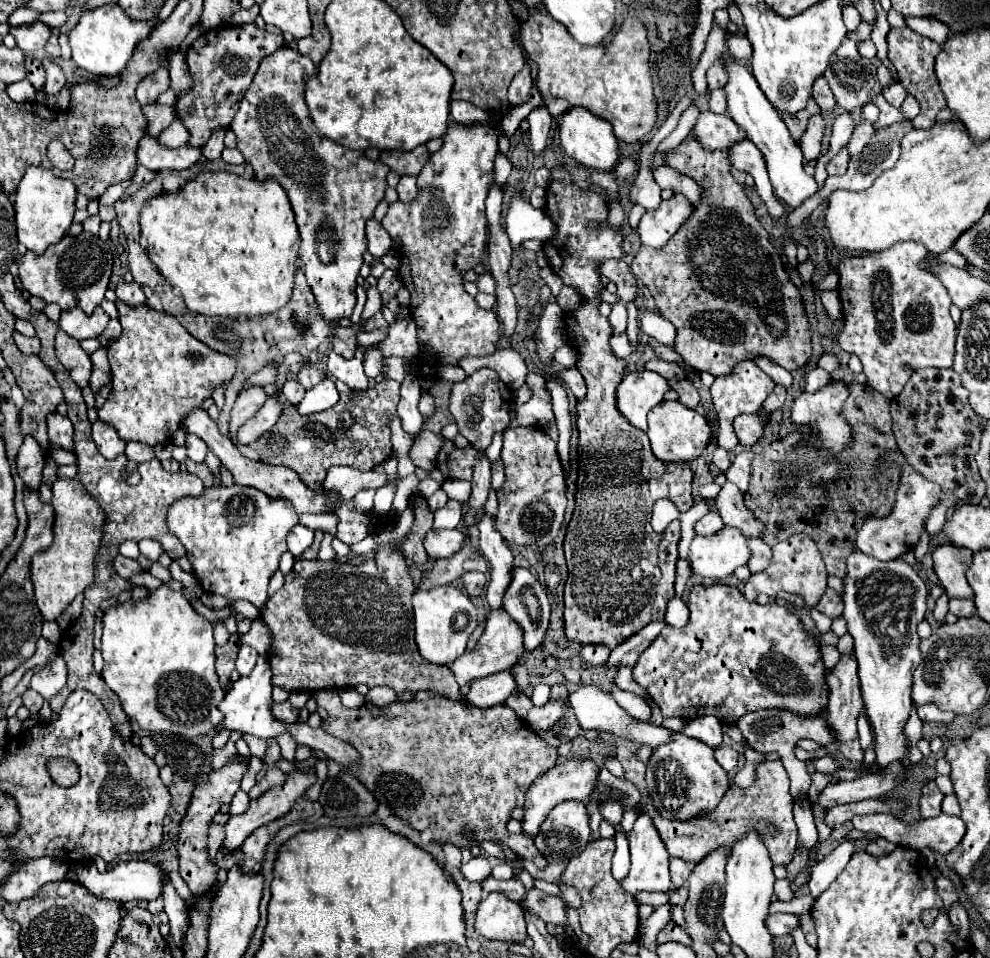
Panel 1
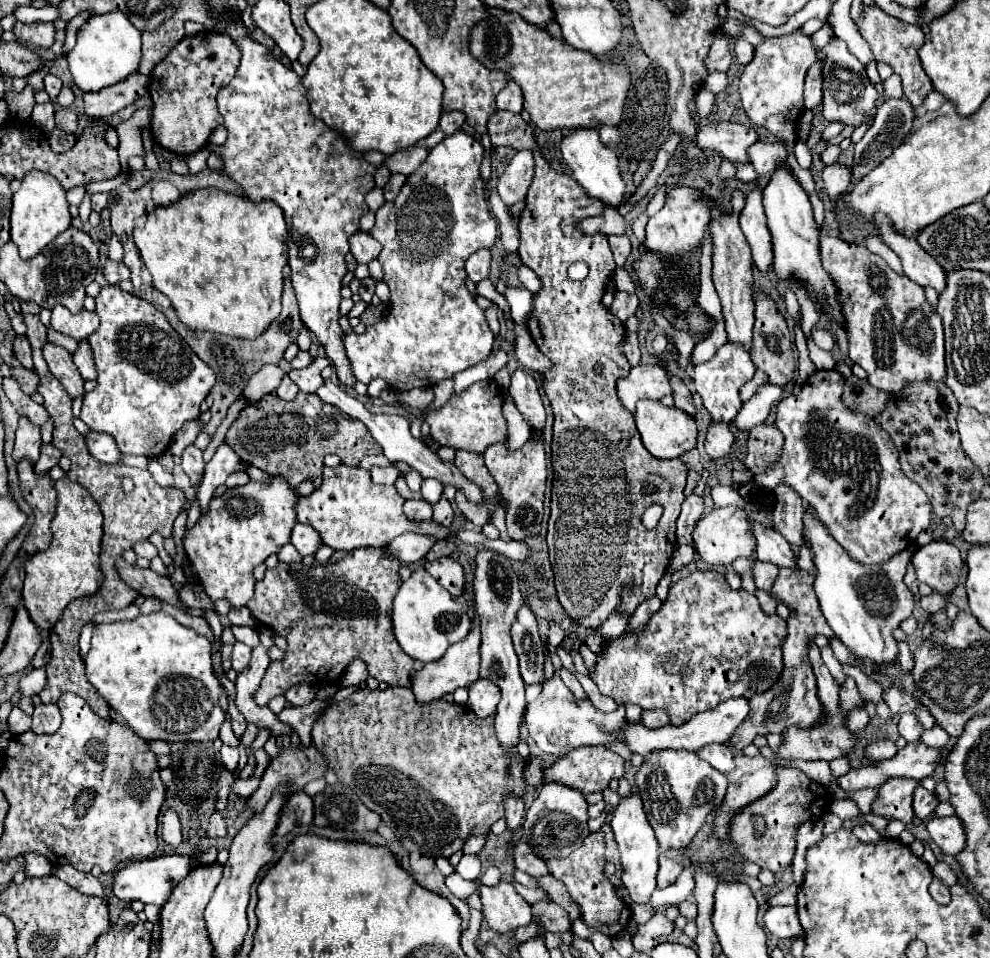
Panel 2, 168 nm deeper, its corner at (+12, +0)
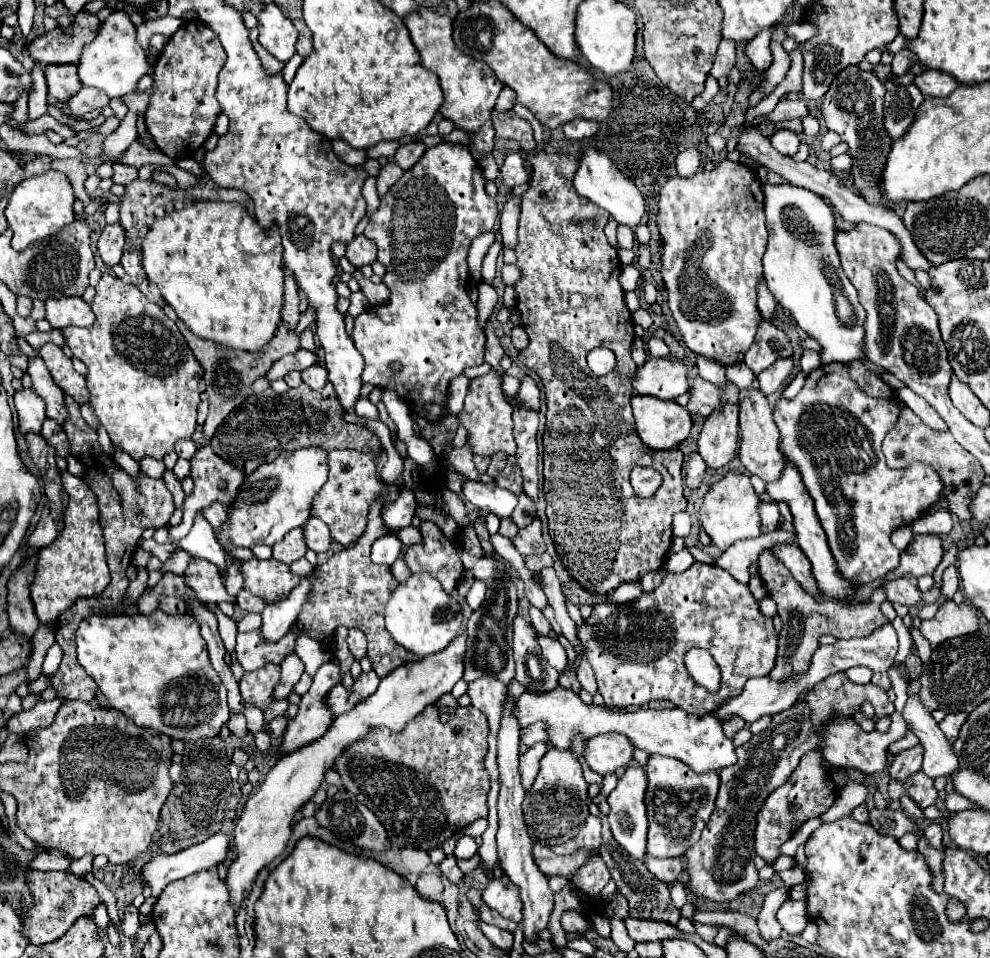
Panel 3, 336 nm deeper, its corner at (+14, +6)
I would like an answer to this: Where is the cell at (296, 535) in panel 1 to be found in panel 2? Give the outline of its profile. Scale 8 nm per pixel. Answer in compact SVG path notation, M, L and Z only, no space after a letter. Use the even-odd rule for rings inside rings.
M296 523L294 529L292 529L290 543L306 557L306 555L312 555L312 553L318 551L318 547L320 547L320 535L318 535L318 531L312 529L310 525Z

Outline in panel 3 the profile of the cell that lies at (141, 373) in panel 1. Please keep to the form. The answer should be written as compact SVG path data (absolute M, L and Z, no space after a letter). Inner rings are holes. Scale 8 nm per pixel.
M104 273L96 285L92 309L96 315L94 325L62 329L66 345L72 349L74 357L84 361L88 367L86 387L90 391L90 407L108 431L112 443L132 455L134 461L144 457L162 459L174 449L178 439L192 437L196 431L196 407L200 403L198 383L202 379L202 367L186 345L176 323L164 313L164 309L148 301L146 295L132 283Z

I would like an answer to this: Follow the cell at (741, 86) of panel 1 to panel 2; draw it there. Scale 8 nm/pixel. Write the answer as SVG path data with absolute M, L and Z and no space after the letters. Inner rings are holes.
M778 165L774 175L768 179L768 185L764 187L764 209L768 215L768 229L772 233L772 243L774 243L774 265L772 267L776 275L780 279L788 279L788 277L804 279L812 287L812 293L816 293L818 299L822 297L828 299L830 315L836 317L840 325L844 325L838 291L830 275L820 265L820 251L818 251L820 231L814 227L812 205L808 201L806 191L800 187L800 183L794 179L794 175L788 171L786 165Z

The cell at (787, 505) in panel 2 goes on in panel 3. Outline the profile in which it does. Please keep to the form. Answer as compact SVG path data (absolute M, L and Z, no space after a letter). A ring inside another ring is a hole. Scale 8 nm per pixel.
M748 389L744 393L746 397L740 403L740 433L742 433L742 441L740 441L740 449L738 449L738 457L742 461L742 465L754 467L754 475L758 475L764 481L774 481L780 477L780 471L784 467L784 455L778 449L778 427L772 419L772 407L768 403L768 399L758 391L758 389Z

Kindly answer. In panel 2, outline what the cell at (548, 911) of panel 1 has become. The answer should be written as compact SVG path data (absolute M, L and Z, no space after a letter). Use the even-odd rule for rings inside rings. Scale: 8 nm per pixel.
M536 901L532 905L532 919L540 921L540 927L546 931L568 931L570 929L570 921L568 921L568 913L552 903L552 901Z

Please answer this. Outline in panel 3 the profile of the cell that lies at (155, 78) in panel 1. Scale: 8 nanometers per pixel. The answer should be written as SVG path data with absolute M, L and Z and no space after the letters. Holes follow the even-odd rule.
M82 87L74 95L74 99L68 101L68 109L74 119L84 119L86 113L90 113L92 109L102 109L108 103L110 103L110 97L104 95L102 91L94 89L94 87Z

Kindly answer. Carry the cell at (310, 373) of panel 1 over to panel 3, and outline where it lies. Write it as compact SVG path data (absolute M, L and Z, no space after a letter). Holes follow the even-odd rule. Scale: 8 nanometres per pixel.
M314 365L314 367L308 367L306 371L302 371L302 379L310 389L320 391L326 385L328 375L326 375L326 369L322 365Z

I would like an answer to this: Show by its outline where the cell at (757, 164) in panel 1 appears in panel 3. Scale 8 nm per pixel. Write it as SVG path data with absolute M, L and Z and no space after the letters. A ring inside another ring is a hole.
M788 129L776 131L776 133L772 135L770 143L772 143L772 147L774 147L778 153L782 153L782 155L786 155L786 157L792 157L792 155L800 149L800 137L798 137L794 131L788 131Z

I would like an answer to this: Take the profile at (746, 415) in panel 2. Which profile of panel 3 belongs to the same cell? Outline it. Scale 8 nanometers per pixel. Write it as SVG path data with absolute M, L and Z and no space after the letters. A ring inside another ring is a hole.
M778 359L774 365L770 365L766 371L758 373L758 389L764 393L764 395L770 395L770 393L776 393L784 383L786 379L790 377L794 369L794 359Z

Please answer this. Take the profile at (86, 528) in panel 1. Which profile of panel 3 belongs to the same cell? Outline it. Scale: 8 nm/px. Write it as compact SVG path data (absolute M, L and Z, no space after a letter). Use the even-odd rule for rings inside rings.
M68 471L62 473L62 485L68 493L70 501L64 511L64 529L60 531L58 539L54 539L48 547L40 549L38 553L38 567L36 579L30 585L32 603L40 623L50 623L60 617L68 607L74 605L80 597L94 597L100 595L106 585L110 583L110 573L106 565L104 553L104 537L102 527L98 523L98 503L94 491L90 491L88 483Z

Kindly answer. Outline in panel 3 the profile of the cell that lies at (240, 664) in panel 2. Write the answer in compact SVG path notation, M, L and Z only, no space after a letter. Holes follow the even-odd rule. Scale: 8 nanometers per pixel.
M260 629L250 631L250 633L238 633L238 643L236 643L236 659L242 665L244 671L256 671L264 667L268 661L270 663L282 663L282 659L290 653L294 653L296 645L296 633L290 629L282 641L266 643L260 635Z

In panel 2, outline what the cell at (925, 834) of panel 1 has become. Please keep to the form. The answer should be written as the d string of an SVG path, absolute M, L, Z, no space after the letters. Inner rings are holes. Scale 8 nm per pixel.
M952 815L952 817L932 817L928 821L928 833L932 837L932 841L948 855L956 855L958 851L964 849L964 829L962 829L962 821Z

